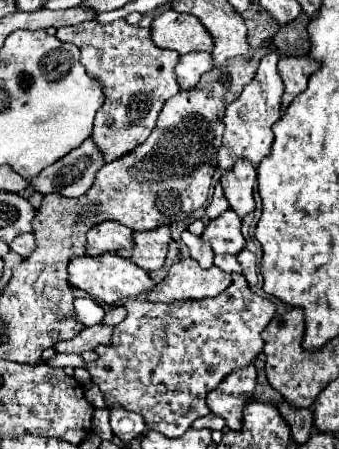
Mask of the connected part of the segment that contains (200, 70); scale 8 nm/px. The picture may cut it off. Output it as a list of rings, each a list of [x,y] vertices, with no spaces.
[[[207,51],[199,53],[187,53],[179,59],[179,65],[175,67],[177,73],[177,81],[181,89],[191,89],[197,85],[197,81],[201,79],[203,73],[207,73],[209,69],[213,69],[213,61],[211,55]]]

